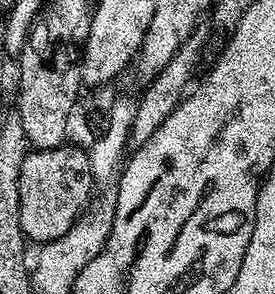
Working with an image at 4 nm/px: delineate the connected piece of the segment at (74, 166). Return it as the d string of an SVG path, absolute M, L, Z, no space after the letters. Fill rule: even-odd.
M62 145L55 149L46 151L30 150L23 159L23 169L19 173L19 225L23 229L26 240L35 241L40 245L49 243L52 239L63 237L72 229L79 216L86 210L89 195L89 185L91 186L91 176L89 173L89 156L84 150L77 147Z

